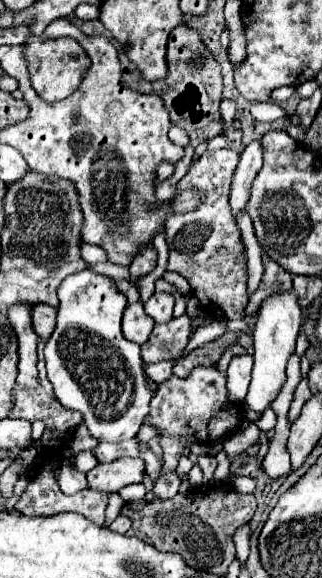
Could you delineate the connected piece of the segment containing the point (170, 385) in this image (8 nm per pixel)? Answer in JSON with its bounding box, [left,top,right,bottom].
[145,366,243,444]

